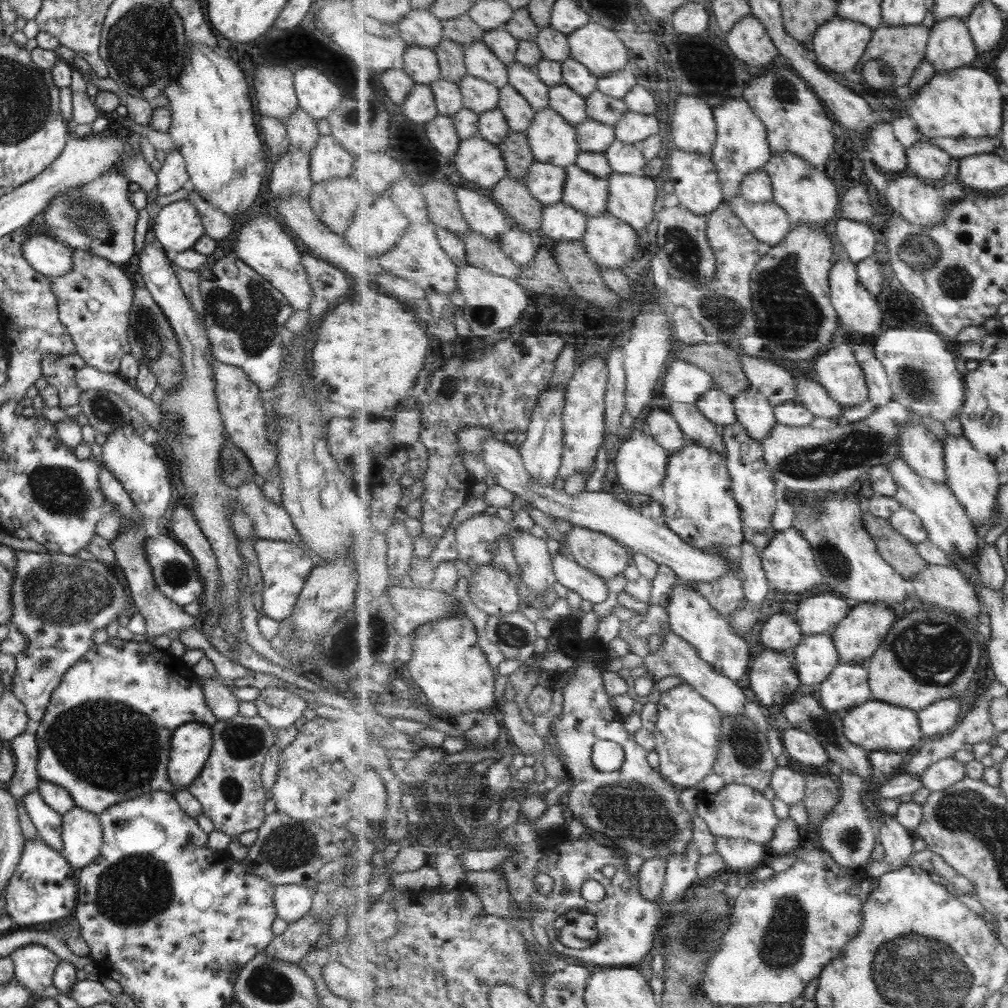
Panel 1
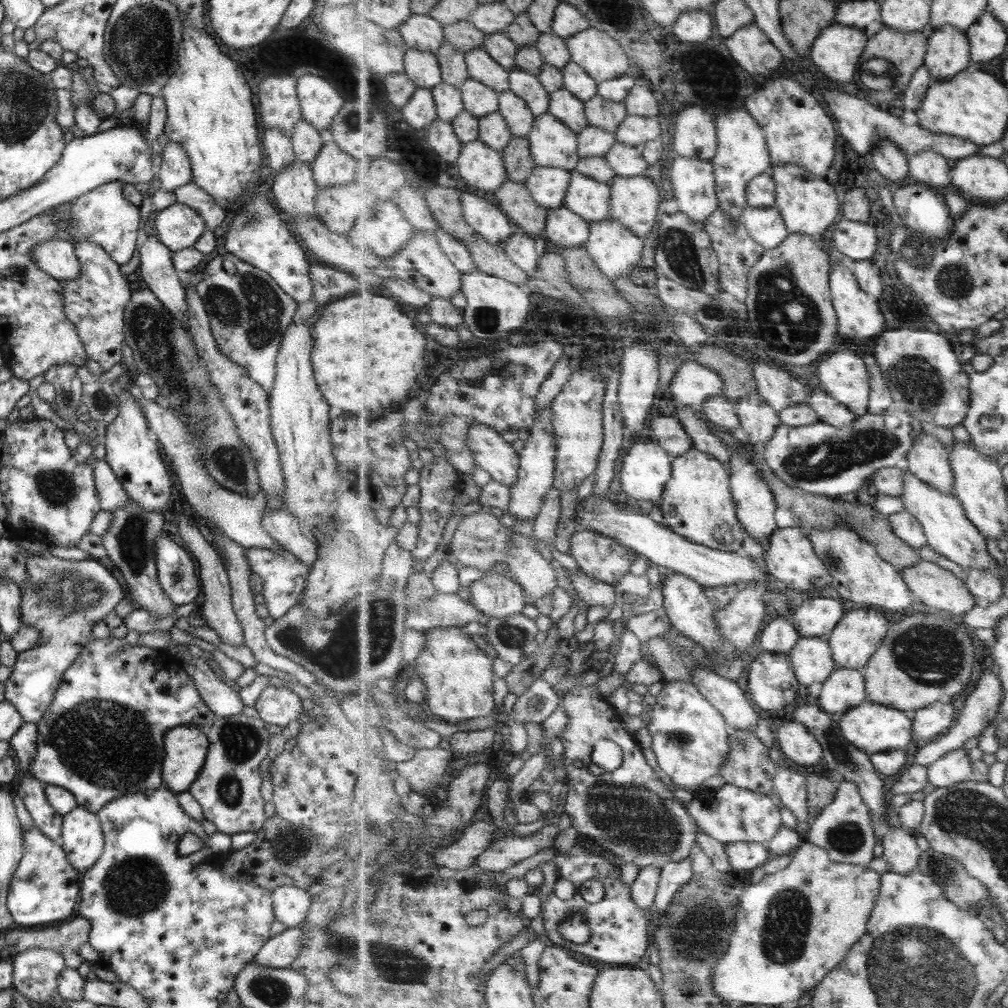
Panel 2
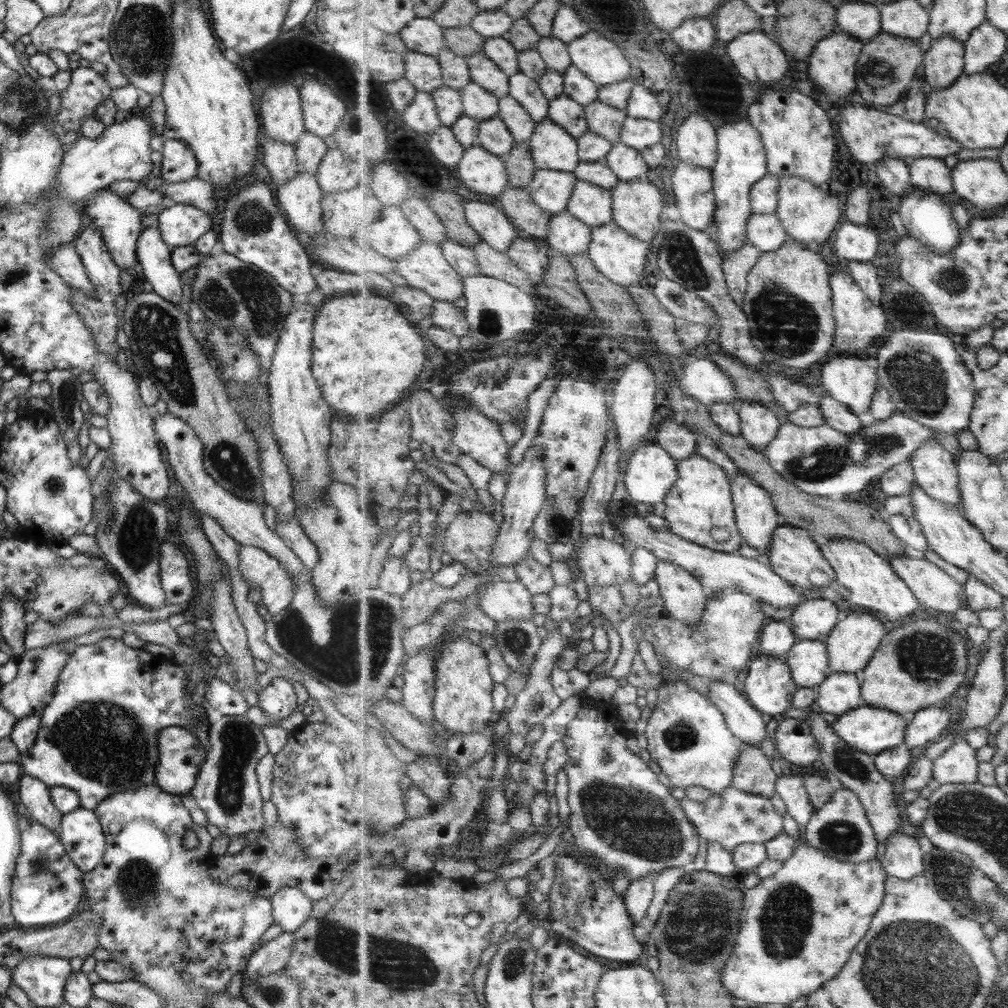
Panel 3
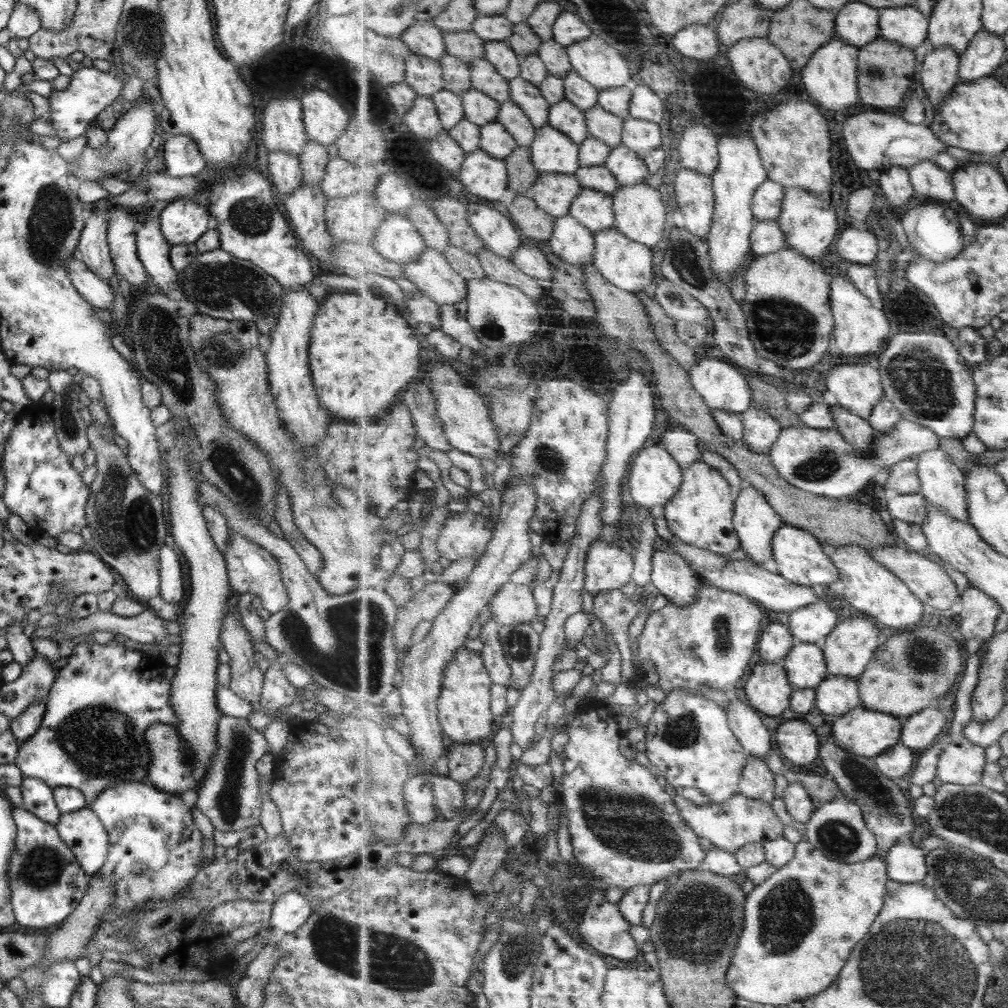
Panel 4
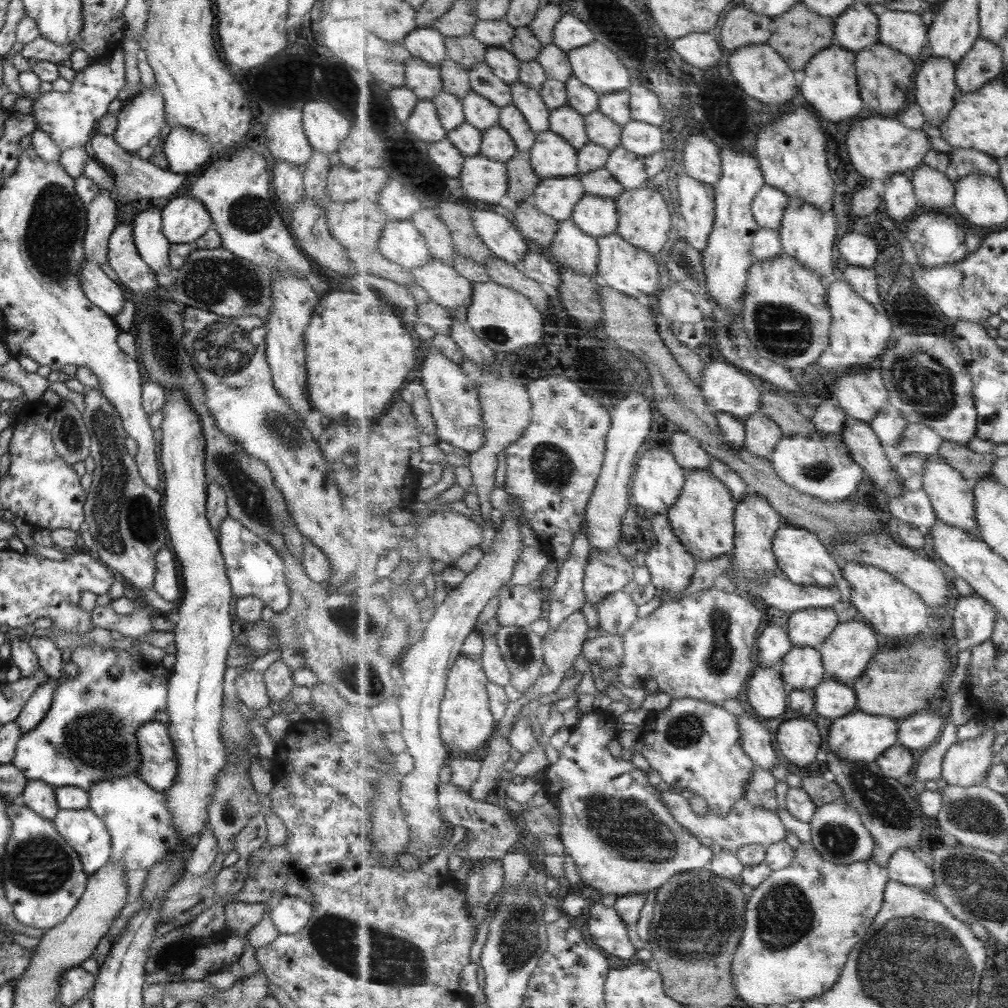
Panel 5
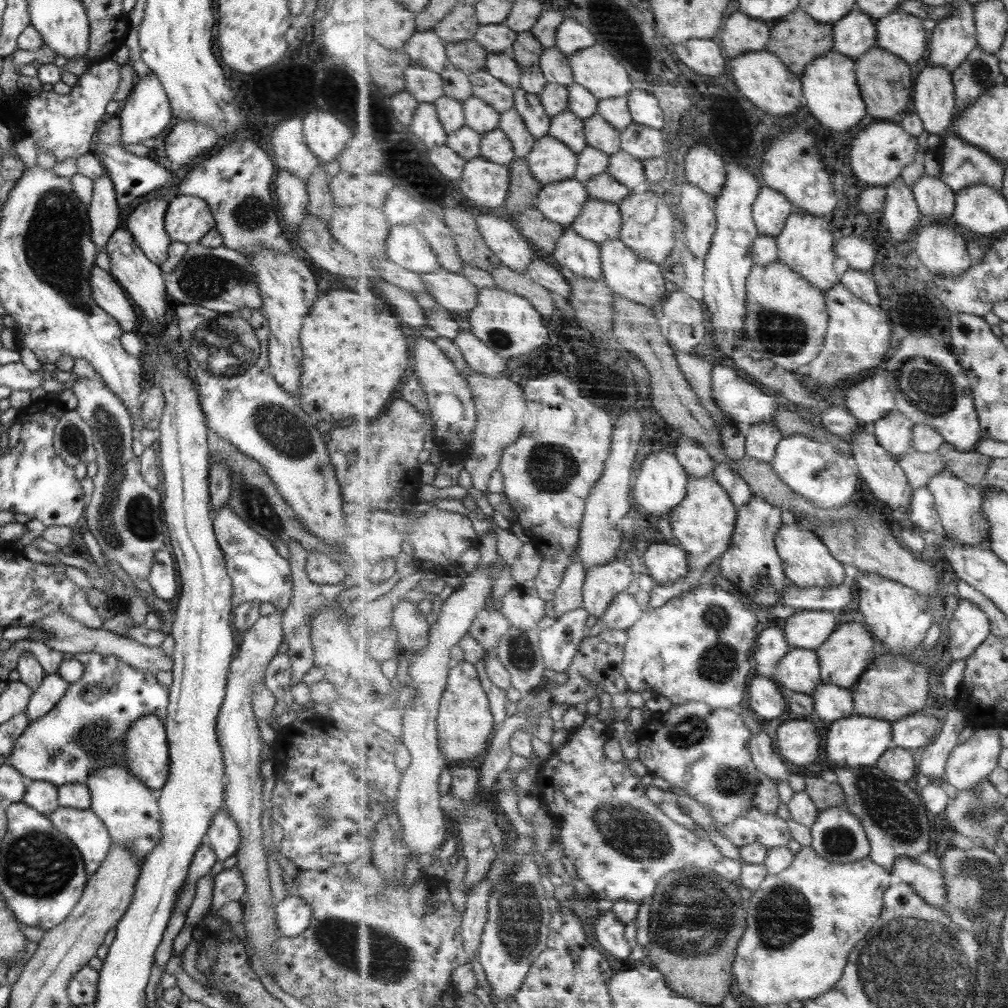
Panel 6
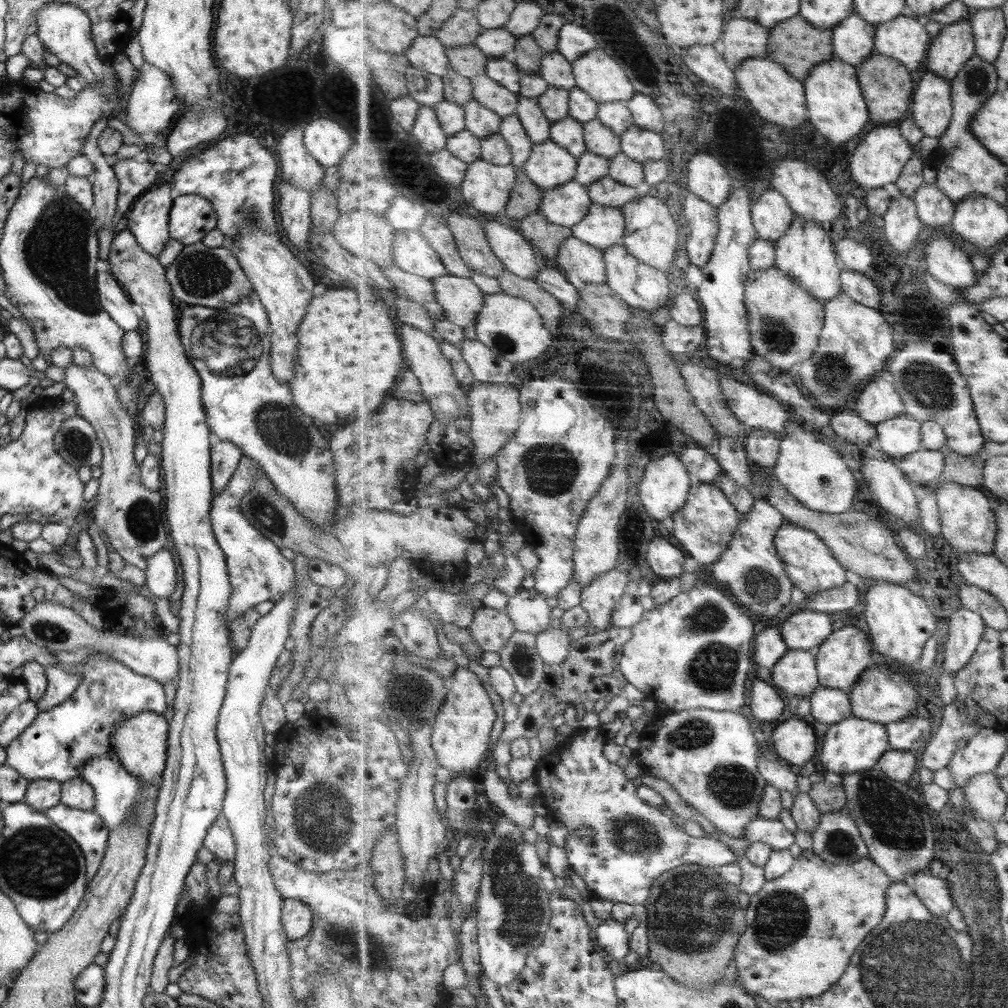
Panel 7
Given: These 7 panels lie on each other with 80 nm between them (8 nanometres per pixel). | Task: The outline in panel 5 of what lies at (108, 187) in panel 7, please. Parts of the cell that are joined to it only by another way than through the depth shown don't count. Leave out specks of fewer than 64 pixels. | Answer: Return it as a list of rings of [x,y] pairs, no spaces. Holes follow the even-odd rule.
[[[102,189],[90,203],[85,205],[86,229],[81,242],[84,260],[98,267],[108,261],[108,236],[117,222],[115,213],[118,206],[114,195]]]

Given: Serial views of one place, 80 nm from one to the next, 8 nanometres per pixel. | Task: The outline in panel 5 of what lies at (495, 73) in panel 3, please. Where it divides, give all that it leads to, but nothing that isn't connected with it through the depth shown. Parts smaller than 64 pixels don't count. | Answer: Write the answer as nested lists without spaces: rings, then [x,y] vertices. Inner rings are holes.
[[[486,60],[478,62],[469,71],[470,85],[473,91],[487,97],[499,108],[505,108],[512,104],[511,85],[499,78]]]

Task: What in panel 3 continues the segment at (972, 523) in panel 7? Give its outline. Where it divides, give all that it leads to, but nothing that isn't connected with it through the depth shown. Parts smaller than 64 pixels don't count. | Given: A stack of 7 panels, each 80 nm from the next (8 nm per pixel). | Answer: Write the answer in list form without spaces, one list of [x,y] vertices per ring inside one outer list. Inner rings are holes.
[[[925,442],[913,456],[913,469],[917,485],[939,502],[949,506],[961,504],[959,467],[951,452],[947,452],[940,442]]]

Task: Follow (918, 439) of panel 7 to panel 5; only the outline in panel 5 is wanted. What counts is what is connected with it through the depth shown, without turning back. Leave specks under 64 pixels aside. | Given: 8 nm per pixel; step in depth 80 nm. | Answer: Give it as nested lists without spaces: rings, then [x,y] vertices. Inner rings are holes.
[[[893,404],[884,406],[870,422],[879,436],[883,447],[896,448],[901,444],[906,426],[909,424],[904,414]]]

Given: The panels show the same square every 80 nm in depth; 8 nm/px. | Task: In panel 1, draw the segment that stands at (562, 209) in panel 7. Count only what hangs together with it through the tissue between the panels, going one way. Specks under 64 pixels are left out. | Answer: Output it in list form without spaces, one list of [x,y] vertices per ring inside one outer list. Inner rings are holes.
[[[535,161],[525,177],[530,193],[544,205],[564,200],[564,188],[568,179],[566,168],[561,165]]]

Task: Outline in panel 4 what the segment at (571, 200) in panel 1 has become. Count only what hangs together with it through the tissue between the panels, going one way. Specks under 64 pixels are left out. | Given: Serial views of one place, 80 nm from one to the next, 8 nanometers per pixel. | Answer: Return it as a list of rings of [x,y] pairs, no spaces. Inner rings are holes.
[[[581,187],[579,196],[573,201],[569,215],[581,221],[591,232],[616,228],[616,212],[613,195]]]

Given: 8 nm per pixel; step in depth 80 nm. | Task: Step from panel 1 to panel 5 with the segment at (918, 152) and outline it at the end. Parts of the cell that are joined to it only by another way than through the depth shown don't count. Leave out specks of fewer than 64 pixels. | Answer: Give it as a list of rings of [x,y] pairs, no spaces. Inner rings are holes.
[[[921,163],[910,176],[917,198],[924,210],[940,213],[955,206],[956,186],[945,172],[940,172]]]

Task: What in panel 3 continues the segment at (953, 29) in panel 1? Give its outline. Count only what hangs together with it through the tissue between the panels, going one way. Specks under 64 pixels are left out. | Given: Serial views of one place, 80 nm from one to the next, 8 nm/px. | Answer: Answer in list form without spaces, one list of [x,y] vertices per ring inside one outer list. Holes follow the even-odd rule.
[[[955,36],[932,40],[925,54],[923,74],[933,91],[955,83],[965,73],[965,45]]]

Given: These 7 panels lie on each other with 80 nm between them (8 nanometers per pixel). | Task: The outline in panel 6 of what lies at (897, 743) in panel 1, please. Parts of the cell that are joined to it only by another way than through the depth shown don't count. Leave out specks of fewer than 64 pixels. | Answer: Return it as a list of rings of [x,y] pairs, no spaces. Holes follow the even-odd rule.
[[[855,713],[831,726],[831,730],[827,732],[825,750],[833,768],[872,767],[878,764],[883,752],[891,746],[894,746],[891,721]]]

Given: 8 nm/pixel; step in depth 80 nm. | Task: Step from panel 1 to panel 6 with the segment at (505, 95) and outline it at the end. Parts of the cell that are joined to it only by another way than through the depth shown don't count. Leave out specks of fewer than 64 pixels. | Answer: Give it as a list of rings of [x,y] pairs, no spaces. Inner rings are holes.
[[[511,109],[501,114],[499,129],[504,130],[513,143],[517,159],[527,159],[533,150],[536,138],[527,128],[517,110]]]

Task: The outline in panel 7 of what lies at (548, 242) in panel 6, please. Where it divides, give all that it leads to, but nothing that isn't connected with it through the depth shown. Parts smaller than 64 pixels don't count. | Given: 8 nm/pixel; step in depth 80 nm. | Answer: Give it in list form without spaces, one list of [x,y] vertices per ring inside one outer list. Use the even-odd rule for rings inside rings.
[[[541,212],[528,214],[518,222],[522,235],[529,239],[544,258],[558,258],[560,246],[573,236],[572,228],[553,224]]]

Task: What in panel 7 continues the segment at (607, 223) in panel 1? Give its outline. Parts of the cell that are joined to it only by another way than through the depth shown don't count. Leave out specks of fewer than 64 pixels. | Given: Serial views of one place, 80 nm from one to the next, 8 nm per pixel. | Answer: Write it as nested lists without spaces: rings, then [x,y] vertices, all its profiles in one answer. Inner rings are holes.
[[[624,244],[610,246],[604,250],[604,259],[608,270],[608,285],[629,305],[646,312],[655,312],[657,308],[670,304],[672,296],[671,282],[667,274],[657,268],[637,260]]]

